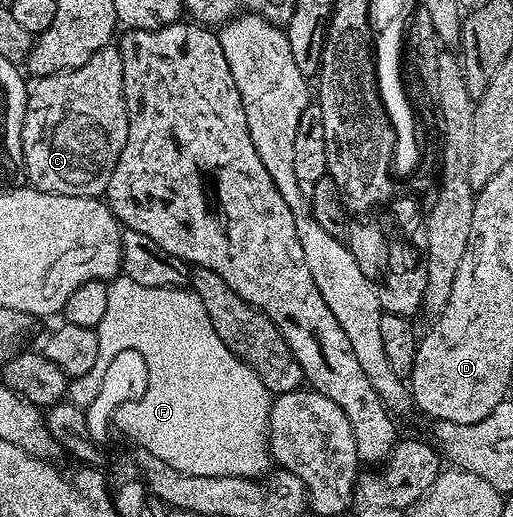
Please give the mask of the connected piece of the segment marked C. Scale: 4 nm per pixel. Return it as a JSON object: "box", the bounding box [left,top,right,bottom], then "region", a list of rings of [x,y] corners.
{"box":[21,47,127,197],"region":[[[117,47],[102,48],[84,66],[37,77],[29,85],[21,163],[29,187],[52,194],[101,197],[127,142],[124,62]]]}

